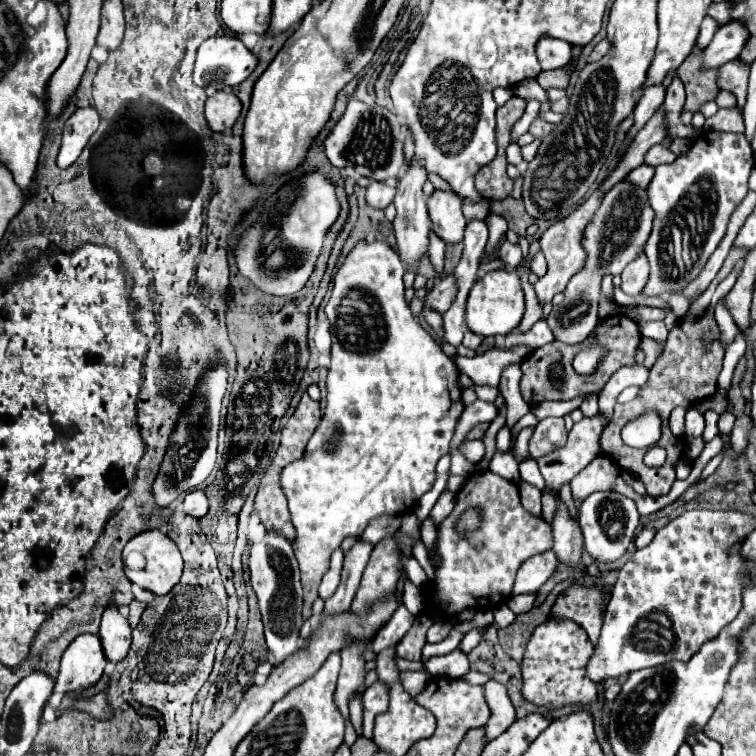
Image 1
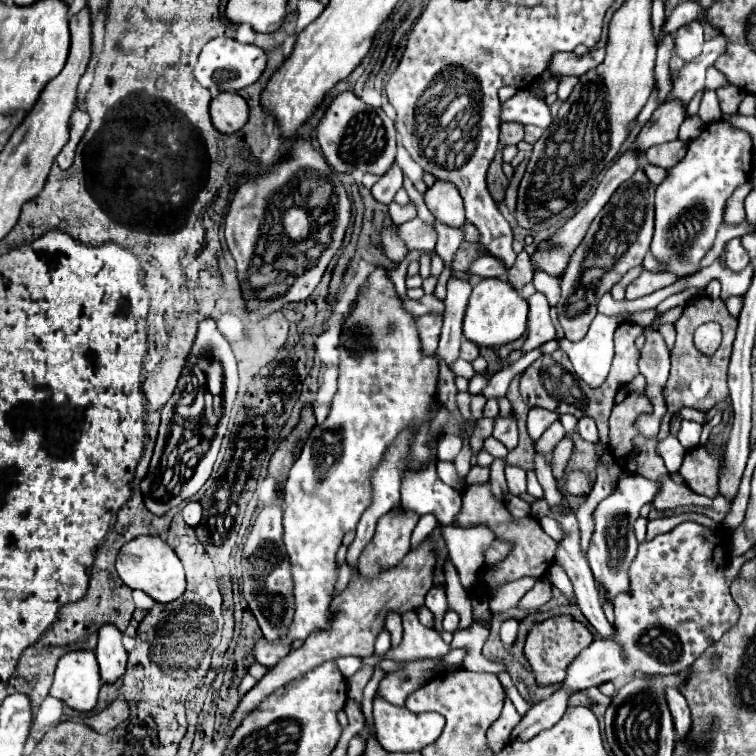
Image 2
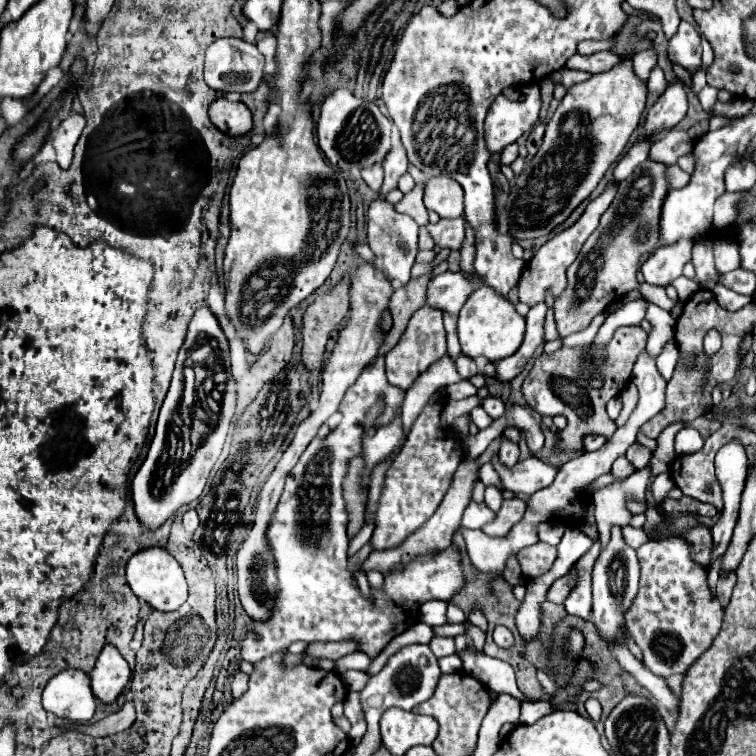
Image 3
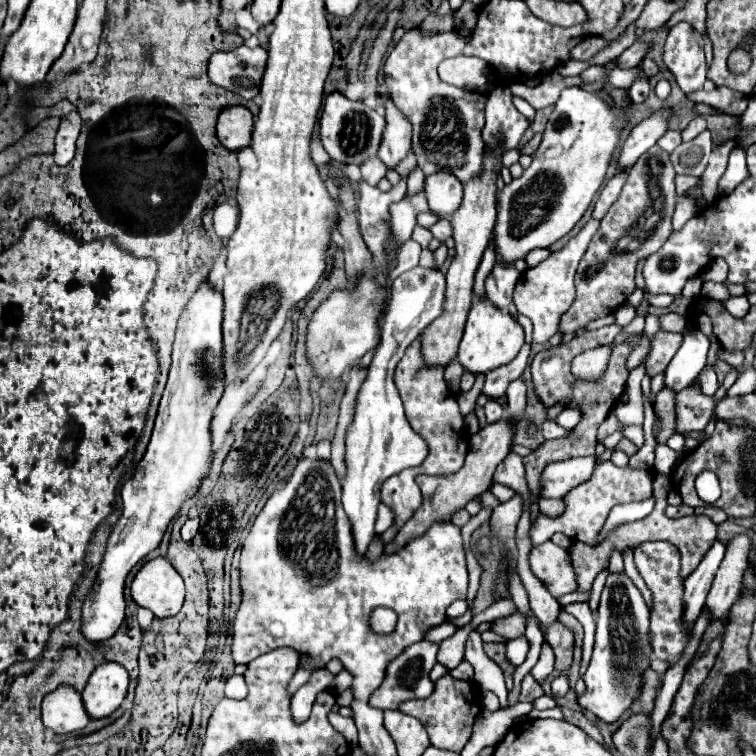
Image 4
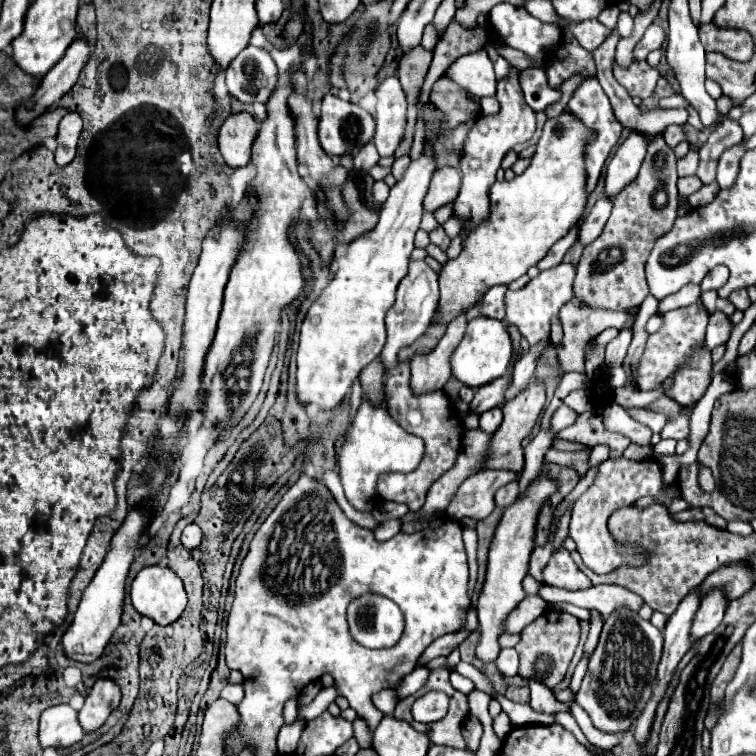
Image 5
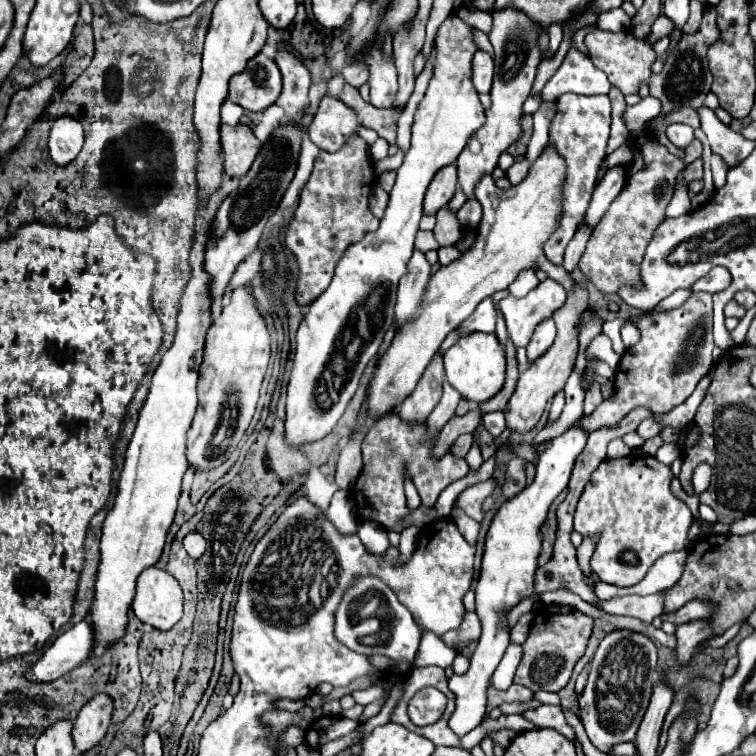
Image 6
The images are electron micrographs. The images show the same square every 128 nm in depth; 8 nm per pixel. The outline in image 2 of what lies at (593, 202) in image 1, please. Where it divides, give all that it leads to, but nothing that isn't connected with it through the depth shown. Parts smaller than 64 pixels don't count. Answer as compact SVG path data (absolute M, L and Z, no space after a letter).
M536 292L530 300L528 300L528 306L530 306L530 312L528 312L528 336L520 348L522 354L534 350L534 348L540 348L542 344L550 342L556 338L556 332L554 332L554 326L552 326L552 320L550 320L550 306L544 298L544 294Z

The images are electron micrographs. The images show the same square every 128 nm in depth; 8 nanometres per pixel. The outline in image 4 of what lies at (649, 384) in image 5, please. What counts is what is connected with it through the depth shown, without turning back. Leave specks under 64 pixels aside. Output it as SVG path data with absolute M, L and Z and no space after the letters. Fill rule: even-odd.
M658 332L654 338L652 338L652 348L650 348L650 354L646 358L646 376L654 378L656 374L664 372L668 362L672 360L672 356L676 354L676 350L680 348L682 344L682 334L676 334L676 332ZM704 366L702 372L692 380L692 384L700 386L700 392L706 396L714 396L714 392L718 390L718 380L716 380L716 372L714 366Z

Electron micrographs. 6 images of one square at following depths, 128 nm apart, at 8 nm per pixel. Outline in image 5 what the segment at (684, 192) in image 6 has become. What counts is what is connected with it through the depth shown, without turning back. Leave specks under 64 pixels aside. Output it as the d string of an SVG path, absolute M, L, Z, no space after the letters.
M690 150L686 158L678 160L678 176L680 178L690 176L690 174L696 174L696 170L698 170L698 154Z

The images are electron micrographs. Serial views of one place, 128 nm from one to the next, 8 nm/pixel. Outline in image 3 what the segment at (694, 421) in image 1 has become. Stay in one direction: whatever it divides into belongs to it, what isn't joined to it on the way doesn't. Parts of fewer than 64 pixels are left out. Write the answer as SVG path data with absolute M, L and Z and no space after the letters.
M682 428L678 434L676 434L676 454L694 454L702 448L704 440L702 436L698 434L698 430L694 428Z

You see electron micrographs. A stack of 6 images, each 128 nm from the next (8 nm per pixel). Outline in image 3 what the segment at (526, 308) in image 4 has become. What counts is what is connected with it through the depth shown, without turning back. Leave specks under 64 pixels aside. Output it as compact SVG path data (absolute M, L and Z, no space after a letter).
M608 184L606 190L588 204L586 212L580 216L580 220L570 226L568 230L560 232L558 236L554 236L552 240L548 240L542 248L536 250L536 256L532 262L528 262L524 266L524 272L522 272L522 280L518 282L518 300L528 304L530 308L540 304L540 302L546 302L546 292L550 292L554 298L560 298L564 288L566 288L566 270L568 266L576 260L578 252L582 250L584 246L584 240L588 240L588 236L598 228L598 222L600 222L600 216L606 212L606 208L612 204L614 200L614 194L616 194L616 184Z

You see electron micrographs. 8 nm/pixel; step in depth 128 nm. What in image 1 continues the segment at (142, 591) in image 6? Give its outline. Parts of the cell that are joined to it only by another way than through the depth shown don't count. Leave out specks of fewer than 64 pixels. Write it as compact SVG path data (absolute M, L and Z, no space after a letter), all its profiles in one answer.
M148 530L148 532L134 536L124 546L122 560L124 560L126 578L144 590L150 590L156 596L168 594L182 576L182 556L178 552L178 546L160 530Z

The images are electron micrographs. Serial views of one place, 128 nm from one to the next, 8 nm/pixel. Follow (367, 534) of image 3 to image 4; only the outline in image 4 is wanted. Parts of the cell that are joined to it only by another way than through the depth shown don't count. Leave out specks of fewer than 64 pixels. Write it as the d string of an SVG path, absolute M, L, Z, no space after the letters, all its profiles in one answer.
M380 504L378 506L377 519L375 522L376 534L381 534L394 524L394 512L386 506L386 504Z

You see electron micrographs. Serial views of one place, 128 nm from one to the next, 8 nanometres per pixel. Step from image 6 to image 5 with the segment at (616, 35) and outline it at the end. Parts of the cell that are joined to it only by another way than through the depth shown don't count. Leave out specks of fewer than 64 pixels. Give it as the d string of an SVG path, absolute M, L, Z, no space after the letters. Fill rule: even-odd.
M586 20L586 22L578 22L572 24L572 32L579 44L588 51L598 48L612 32L610 28L598 24L596 20ZM634 60L628 68L622 68L614 63L612 66L614 78L628 90L630 96L648 98L654 92L658 80L658 68L650 66L646 60Z

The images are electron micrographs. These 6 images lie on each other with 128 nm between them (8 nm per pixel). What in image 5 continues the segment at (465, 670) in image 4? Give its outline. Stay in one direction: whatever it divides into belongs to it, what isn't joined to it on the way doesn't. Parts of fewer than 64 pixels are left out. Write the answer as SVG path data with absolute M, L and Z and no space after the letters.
M455 670L450 672L450 682L458 692L462 692L462 694L466 694L466 696L476 688L476 686L474 686L474 682L458 674Z

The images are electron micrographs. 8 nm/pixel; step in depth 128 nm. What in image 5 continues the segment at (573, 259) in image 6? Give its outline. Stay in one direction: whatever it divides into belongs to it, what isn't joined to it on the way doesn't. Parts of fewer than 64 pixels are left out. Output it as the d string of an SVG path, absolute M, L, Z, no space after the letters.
M600 198L600 200L594 204L594 208L590 210L590 214L584 218L584 222L582 222L582 226L580 226L578 240L580 240L582 246L592 244L592 242L600 236L606 220L608 220L608 216L610 216L610 208L612 208L612 200Z

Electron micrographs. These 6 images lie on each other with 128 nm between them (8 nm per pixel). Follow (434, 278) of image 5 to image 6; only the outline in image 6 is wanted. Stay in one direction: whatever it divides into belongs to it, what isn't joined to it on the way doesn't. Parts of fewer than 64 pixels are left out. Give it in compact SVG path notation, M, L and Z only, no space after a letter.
M414 250L408 262L408 274L402 276L398 286L396 320L400 326L416 312L428 280L430 280L430 264L420 250Z

